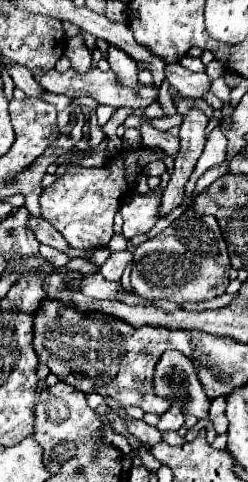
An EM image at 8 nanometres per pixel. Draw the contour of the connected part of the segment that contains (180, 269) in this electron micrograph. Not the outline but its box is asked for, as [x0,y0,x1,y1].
[132,208,230,302]

